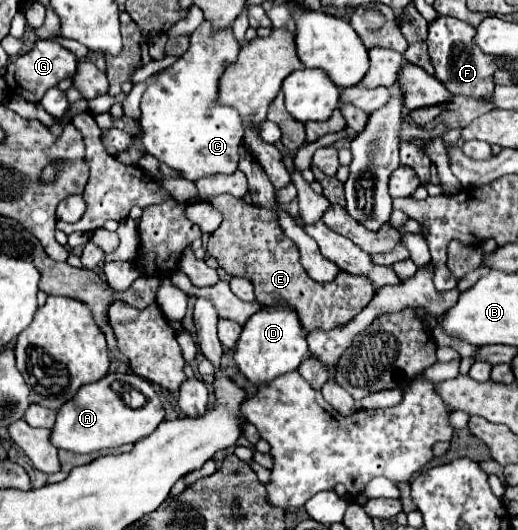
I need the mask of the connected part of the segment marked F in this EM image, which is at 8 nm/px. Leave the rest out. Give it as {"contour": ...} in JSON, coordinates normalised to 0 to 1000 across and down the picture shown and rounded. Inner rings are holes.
{"contour":[[[844,32],[828,43],[828,108],[840,126],[840,145],[863,164],[867,175],[917,183],[917,187],[940,187],[956,164],[948,142],[963,130],[952,119],[948,104],[936,104],[913,77],[917,55],[902,47],[898,40],[886,40],[878,32]]]}

